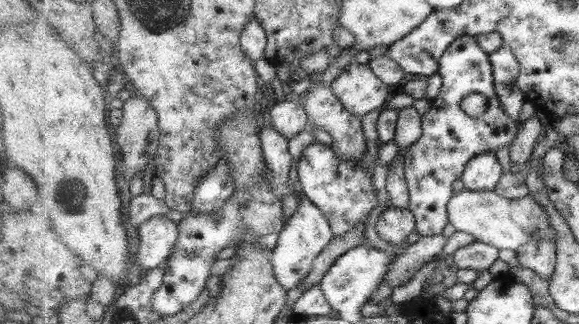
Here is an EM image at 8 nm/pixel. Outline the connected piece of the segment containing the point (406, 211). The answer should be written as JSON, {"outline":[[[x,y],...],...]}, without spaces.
{"outline":[[[386,208],[378,218],[376,232],[389,244],[402,244],[416,230],[415,214],[409,208]]]}

